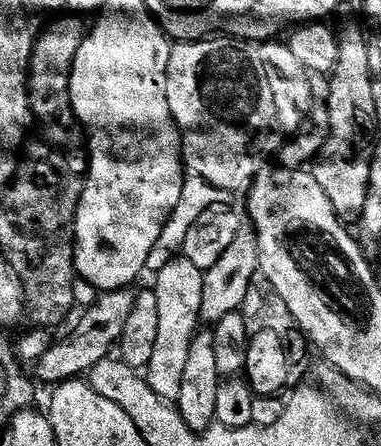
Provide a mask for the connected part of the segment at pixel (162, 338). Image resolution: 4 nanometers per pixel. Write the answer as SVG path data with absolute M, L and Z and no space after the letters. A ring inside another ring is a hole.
M176 255L165 267L154 274L153 291L157 295L157 347L153 347L153 359L147 364L145 379L149 387L162 401L178 402L181 395L181 379L185 375L185 363L196 340L195 328L201 325L202 268L198 269L189 258ZM195 337L195 338L194 338Z

